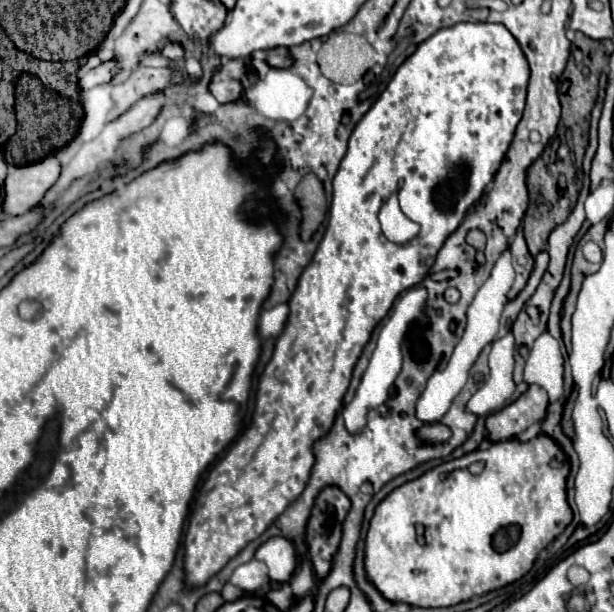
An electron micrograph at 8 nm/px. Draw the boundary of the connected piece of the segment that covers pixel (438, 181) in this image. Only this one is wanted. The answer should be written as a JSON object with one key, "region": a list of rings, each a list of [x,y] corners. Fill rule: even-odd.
{"region":[[[456,23],[452,27],[446,27],[438,33],[434,33],[432,37],[428,37],[426,41],[422,41],[416,51],[398,67],[398,71],[394,73],[392,81],[388,83],[388,87],[382,91],[382,95],[378,97],[378,101],[370,107],[370,111],[358,121],[358,125],[354,127],[350,141],[348,141],[348,151],[340,163],[340,169],[332,181],[332,205],[330,205],[330,213],[328,213],[328,227],[324,233],[324,239],[320,241],[312,263],[302,271],[300,281],[296,291],[290,297],[290,315],[288,315],[288,323],[282,331],[282,335],[276,341],[272,359],[268,361],[268,365],[264,367],[260,379],[258,379],[258,393],[256,393],[256,405],[254,405],[254,415],[252,415],[252,423],[246,427],[246,431],[236,439],[236,443],[228,449],[228,453],[218,461],[218,465],[208,473],[206,481],[202,483],[198,497],[194,501],[194,509],[190,515],[190,523],[188,523],[188,531],[186,531],[186,539],[184,539],[184,585],[186,589],[194,589],[194,587],[202,587],[208,583],[210,577],[214,577],[234,555],[238,555],[250,541],[254,541],[256,537],[260,537],[268,525],[272,525],[276,521],[276,517],[302,493],[302,489],[306,487],[306,481],[310,477],[310,469],[314,465],[314,453],[312,453],[312,445],[326,435],[326,431],[332,427],[334,417],[338,413],[338,409],[342,407],[342,397],[348,389],[350,377],[352,377],[352,369],[364,349],[364,345],[368,343],[374,327],[386,317],[386,313],[390,311],[394,299],[408,287],[420,283],[424,279],[424,275],[428,273],[430,265],[436,259],[436,253],[440,251],[440,247],[444,245],[446,237],[462,223],[462,219],[466,217],[466,211],[482,197],[484,187],[494,179],[510,143],[516,131],[518,121],[522,119],[524,113],[524,103],[526,103],[526,87],[528,87],[528,79],[530,79],[530,67],[526,61],[526,55],[520,47],[520,43],[516,41],[516,37],[500,23]],[[394,173],[402,179],[400,183],[400,191],[398,191],[398,199],[400,199],[400,207],[406,213],[406,217],[410,217],[412,221],[420,223],[420,233],[418,237],[408,243],[408,245],[394,245],[388,239],[384,239],[384,233],[380,229],[378,223],[378,211],[380,211],[380,201],[384,201],[384,197],[380,197],[380,189],[386,189],[386,177],[394,177]]]}

